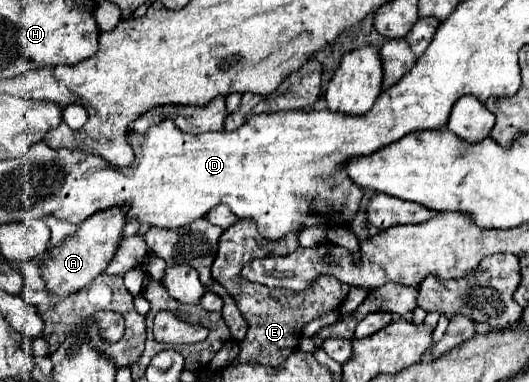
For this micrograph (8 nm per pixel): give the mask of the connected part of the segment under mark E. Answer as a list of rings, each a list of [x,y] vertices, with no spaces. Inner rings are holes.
[[[241,218],[235,222],[235,226],[227,228],[221,238],[219,238],[219,252],[217,258],[213,262],[213,280],[223,284],[225,290],[233,296],[237,308],[241,310],[243,318],[249,324],[247,336],[241,342],[241,352],[239,352],[239,362],[251,362],[251,364],[263,364],[263,366],[279,366],[283,364],[283,360],[297,350],[297,340],[301,338],[301,328],[311,322],[313,318],[317,318],[323,312],[333,310],[335,306],[339,306],[347,292],[349,286],[345,282],[339,282],[335,276],[327,276],[321,274],[315,278],[315,282],[301,292],[293,292],[293,290],[283,290],[283,288],[267,288],[263,284],[255,284],[249,282],[241,276],[241,268],[243,264],[249,264],[253,258],[263,258],[263,256],[283,256],[293,252],[295,248],[299,248],[299,232],[291,232],[283,238],[279,238],[277,242],[267,242],[267,238],[263,238],[257,230],[255,230],[255,222],[251,222],[251,218]]]

